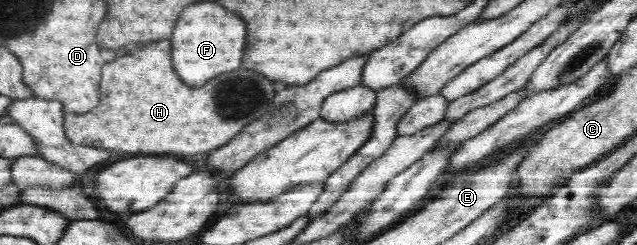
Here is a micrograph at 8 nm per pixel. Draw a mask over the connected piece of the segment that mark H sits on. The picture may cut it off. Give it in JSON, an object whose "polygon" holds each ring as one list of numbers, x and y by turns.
{"polygon":[[164,39,164,41,158,41,154,45,148,45,144,49,140,49,138,53,134,55,126,55,126,57,120,57,116,61,110,61,106,63,106,67,102,69,102,97,100,97,100,103,98,107,94,107,92,111,88,113,70,113,65,112,63,127,66,137,76,145,102,145,102,149,114,149,114,151,122,151,122,153,132,153,132,155,180,155,182,158,190,158,200,156,201,158,208,155,212,150,216,150,222,145,226,145,226,142,230,139,234,139,236,135,242,132,242,129,249,125,251,122,257,121,258,118,262,118,270,105,273,105,275,97,275,90,273,82,270,83,266,77,258,75,258,73,252,73,248,69,238,69,238,71,230,71,230,73,222,73,218,77,214,77,212,81,208,81,206,85,202,87,188,87,184,85,178,75,172,71,172,55,170,55,170,41]]}

